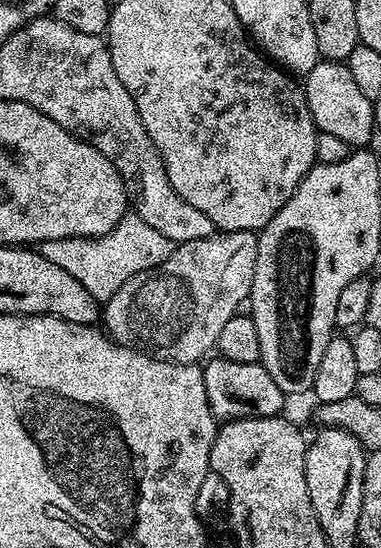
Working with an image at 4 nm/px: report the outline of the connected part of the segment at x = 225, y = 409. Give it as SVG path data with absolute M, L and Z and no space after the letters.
M219 357L212 358L203 364L202 370L206 397L215 419L231 421L250 417L274 417L285 410L283 408L286 402L284 391L278 389L278 385L274 385L274 377L266 373L263 363L243 363Z

